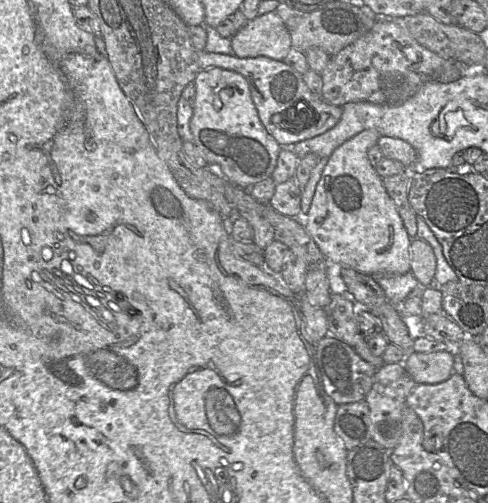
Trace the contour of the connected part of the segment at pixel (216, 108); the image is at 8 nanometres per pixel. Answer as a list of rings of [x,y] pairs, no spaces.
[[[216,67],[200,70],[194,83],[196,95],[190,129],[193,143],[208,167],[243,189],[272,177],[282,147],[263,126],[247,79],[238,72]]]

